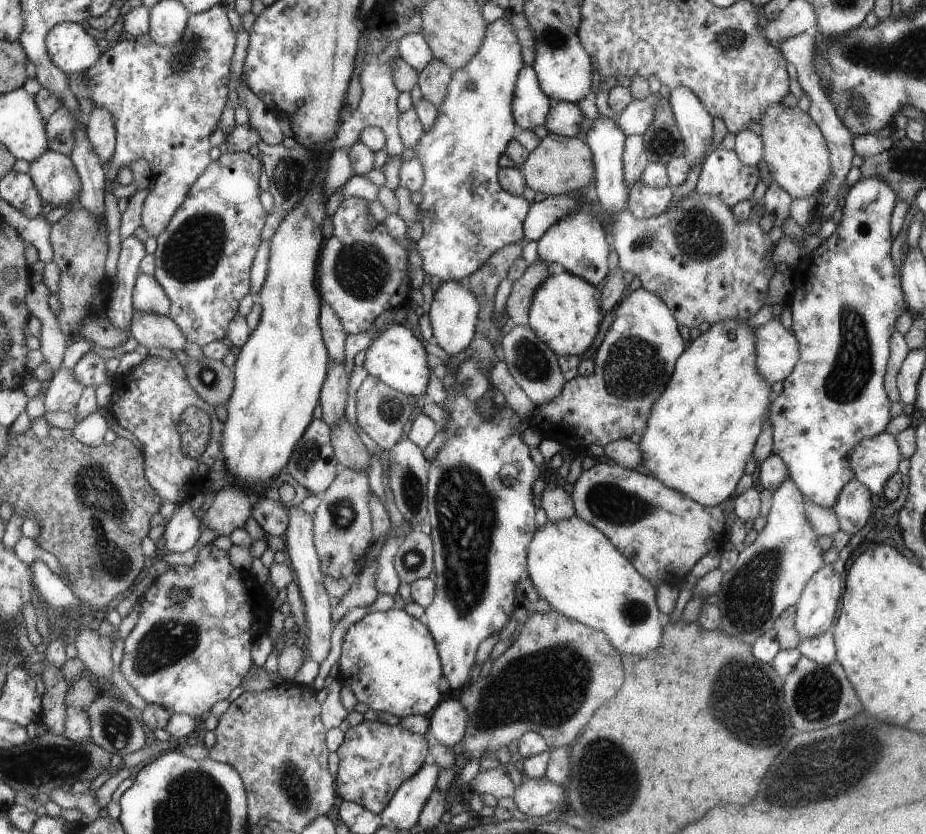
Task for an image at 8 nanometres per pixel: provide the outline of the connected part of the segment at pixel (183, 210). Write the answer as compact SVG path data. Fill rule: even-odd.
M247 150L216 153L202 176L190 186L186 200L179 205L169 224L156 237L153 276L170 298L168 317L177 324L187 341L197 346L223 338L225 328L229 328L230 321L237 314L239 300L249 292L249 268L265 220L257 186L261 166L257 156Z

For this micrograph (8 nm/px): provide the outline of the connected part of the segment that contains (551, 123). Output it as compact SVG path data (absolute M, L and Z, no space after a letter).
M556 101L552 103L543 126L549 134L575 137L579 132L579 124L584 116L576 104Z

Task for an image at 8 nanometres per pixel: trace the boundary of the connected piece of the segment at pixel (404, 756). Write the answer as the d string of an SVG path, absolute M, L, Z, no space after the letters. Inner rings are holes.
M364 720L349 727L336 750L338 768L335 776L338 794L342 800L358 803L373 814L381 813L389 804L398 786L422 768L427 754L427 742L399 724Z

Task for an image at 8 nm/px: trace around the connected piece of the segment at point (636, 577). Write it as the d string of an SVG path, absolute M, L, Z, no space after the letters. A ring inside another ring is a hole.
M575 514L563 520L547 520L541 528L535 530L527 553L527 572L535 590L551 609L599 630L610 639L619 654L647 654L659 646L661 630L669 622L669 618L657 608L657 592L651 586L652 582L634 569L634 565L602 531L583 522Z

